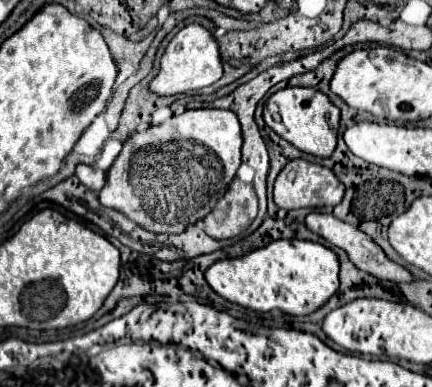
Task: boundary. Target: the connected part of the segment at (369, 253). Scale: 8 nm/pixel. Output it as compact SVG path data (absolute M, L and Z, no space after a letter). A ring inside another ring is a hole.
M309 213L309 215L305 217L305 225L307 225L307 229L311 229L313 233L325 237L331 245L341 247L343 251L347 251L349 259L351 259L351 261L355 263L355 267L359 267L361 271L371 273L371 275L375 275L375 277L379 277L379 279L395 281L395 283L411 283L411 281L413 281L413 275L411 275L405 267L401 267L399 263L391 261L391 259L381 251L381 247L379 247L373 239L369 239L369 235L365 235L361 229L357 229L357 227L345 223L345 221L339 221L337 217L329 215L329 213Z

